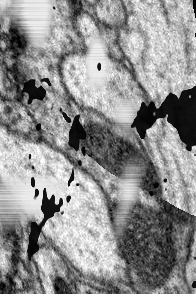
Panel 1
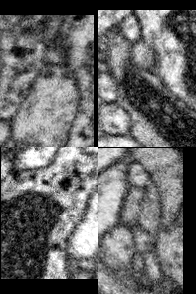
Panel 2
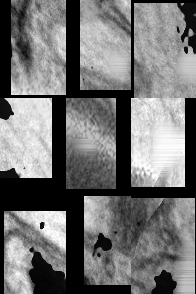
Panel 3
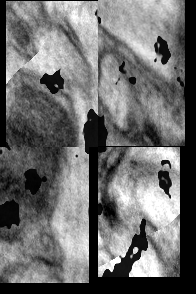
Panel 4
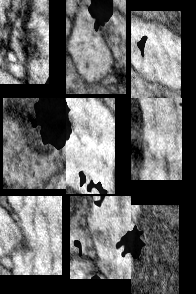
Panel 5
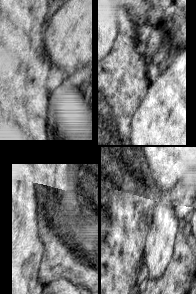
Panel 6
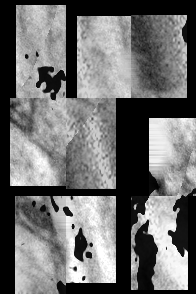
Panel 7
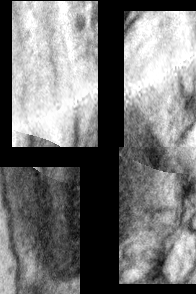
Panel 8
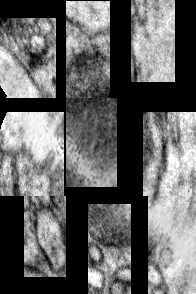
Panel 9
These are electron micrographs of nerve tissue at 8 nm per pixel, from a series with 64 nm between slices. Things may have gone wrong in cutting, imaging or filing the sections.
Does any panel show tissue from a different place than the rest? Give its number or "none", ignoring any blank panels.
2

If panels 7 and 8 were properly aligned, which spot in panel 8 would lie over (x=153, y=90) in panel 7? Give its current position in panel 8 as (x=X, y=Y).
(x=72, y=279)

